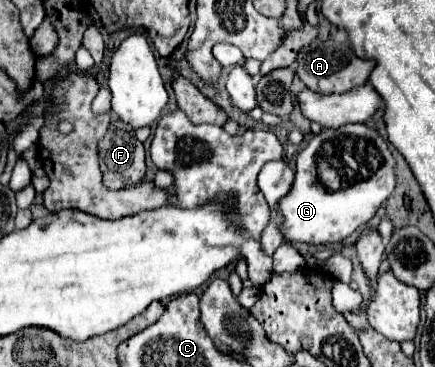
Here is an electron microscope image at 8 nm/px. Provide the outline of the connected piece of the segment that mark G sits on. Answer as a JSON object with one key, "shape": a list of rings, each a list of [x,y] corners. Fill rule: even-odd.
{"shape":[[[344,125],[340,129],[324,129],[314,135],[310,143],[298,153],[296,159],[296,181],[290,193],[278,203],[280,213],[284,215],[282,231],[288,241],[326,245],[340,243],[348,235],[352,235],[360,225],[368,223],[376,209],[394,193],[396,187],[396,159],[392,155],[390,143],[368,125]],[[338,137],[350,137],[352,159],[354,159],[354,181],[346,189],[330,191],[322,183],[318,183],[316,175],[316,155],[320,153],[324,143],[334,143]]]}

